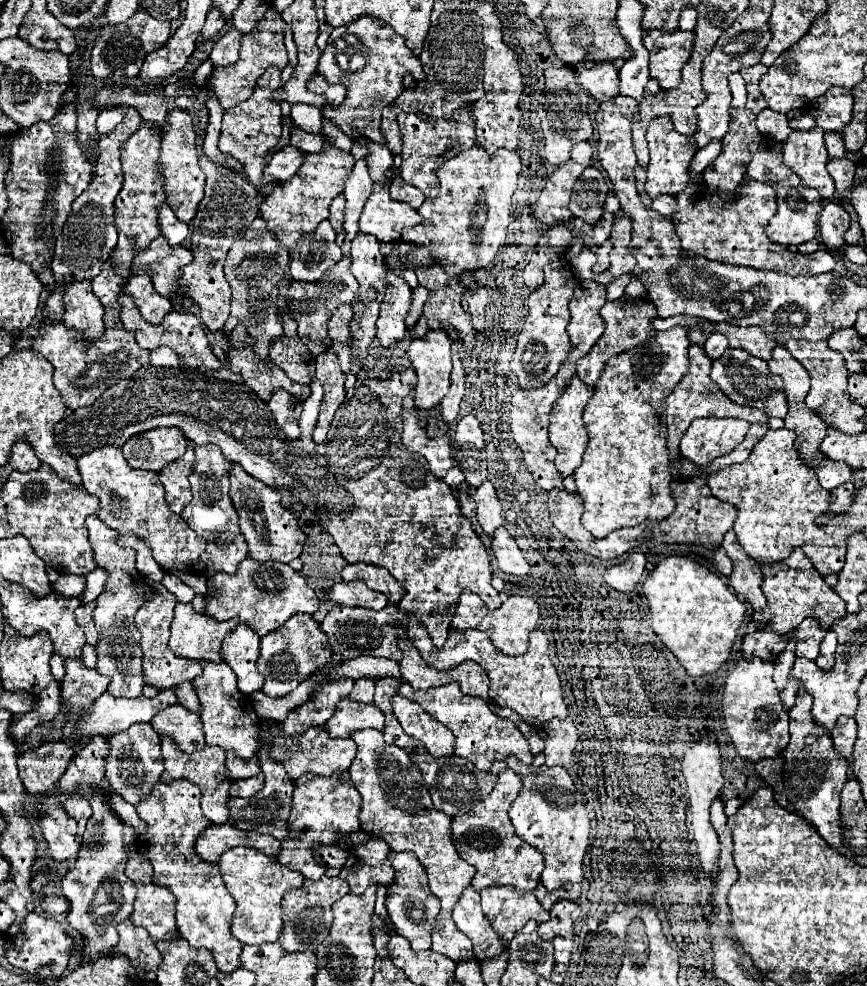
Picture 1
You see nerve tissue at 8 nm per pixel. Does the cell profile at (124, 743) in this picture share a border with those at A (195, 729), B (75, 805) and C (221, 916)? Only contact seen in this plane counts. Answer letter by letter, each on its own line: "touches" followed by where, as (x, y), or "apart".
A: touches (154, 730)
B: apart
C: touches (146, 794)

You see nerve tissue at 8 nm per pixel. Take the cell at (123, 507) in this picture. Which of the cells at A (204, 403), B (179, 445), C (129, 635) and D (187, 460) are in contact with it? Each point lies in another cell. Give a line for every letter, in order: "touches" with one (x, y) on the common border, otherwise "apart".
A: touches (94, 449)
B: touches (132, 466)
C: touches (107, 525)
D: touches (164, 497)

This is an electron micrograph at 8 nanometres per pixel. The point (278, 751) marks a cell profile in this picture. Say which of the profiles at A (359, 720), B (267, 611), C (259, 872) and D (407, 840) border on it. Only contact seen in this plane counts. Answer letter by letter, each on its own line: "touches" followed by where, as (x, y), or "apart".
A: touches (332, 736)
B: apart
C: apart
D: touches (354, 756)

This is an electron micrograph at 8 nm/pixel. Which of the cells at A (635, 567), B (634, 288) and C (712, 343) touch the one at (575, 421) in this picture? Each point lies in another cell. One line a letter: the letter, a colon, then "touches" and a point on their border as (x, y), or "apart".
A: apart
B: apart
C: apart

